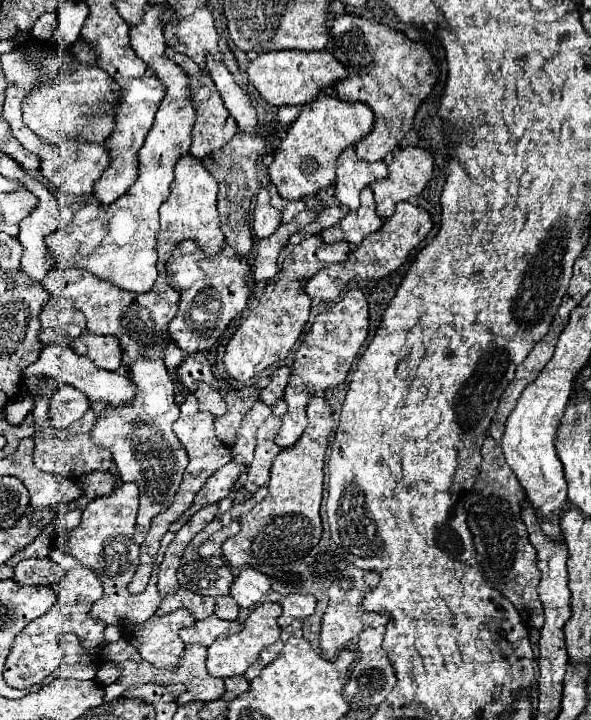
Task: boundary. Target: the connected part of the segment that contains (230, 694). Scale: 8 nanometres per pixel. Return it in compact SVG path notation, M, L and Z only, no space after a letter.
M231 676L231 678L227 678L225 686L227 686L227 692L225 692L225 698L223 698L225 702L229 702L229 700L233 700L239 694L249 690L249 682L243 676Z

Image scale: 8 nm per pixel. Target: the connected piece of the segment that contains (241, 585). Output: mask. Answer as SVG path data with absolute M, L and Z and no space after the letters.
M243 568L231 586L231 596L241 608L251 608L271 590L271 580L253 568Z

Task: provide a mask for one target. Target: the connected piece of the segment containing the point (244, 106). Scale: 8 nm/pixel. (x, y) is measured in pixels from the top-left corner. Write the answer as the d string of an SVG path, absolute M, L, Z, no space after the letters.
M207 58L207 70L209 70L217 90L221 92L225 108L229 110L229 114L237 122L239 130L245 134L257 134L255 108L253 108L249 96L235 84L231 72L223 64L215 62L213 58Z

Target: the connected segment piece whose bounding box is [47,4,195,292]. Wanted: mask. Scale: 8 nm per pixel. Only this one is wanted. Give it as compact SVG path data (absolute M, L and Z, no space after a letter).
M149 6L147 14L143 16L143 22L135 28L131 28L131 46L137 52L137 56L141 60L145 60L153 74L163 82L165 86L165 98L155 114L155 122L153 128L149 130L145 144L139 150L139 178L135 180L135 184L129 186L129 190L115 200L113 204L105 206L97 206L97 204L87 204L81 210L75 212L75 218L69 226L55 230L51 236L47 236L47 244L53 250L55 262L59 268L83 268L89 270L91 274L95 274L101 280L107 280L123 290L131 290L131 292L147 292L151 290L151 286L157 280L157 230L159 230L159 206L165 202L165 198L169 196L169 186L175 178L173 168L177 164L177 160L181 156L185 156L189 152L191 146L191 126L193 126L193 118L195 118L195 110L193 104L189 102L189 78L185 78L185 74L181 74L179 66L175 66L173 62L169 62L163 52L165 52L165 40L163 40L163 28L161 28L161 14L165 12L163 6Z

